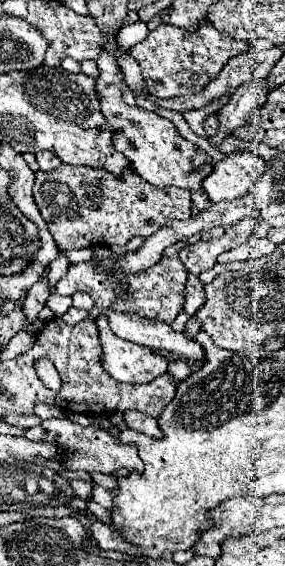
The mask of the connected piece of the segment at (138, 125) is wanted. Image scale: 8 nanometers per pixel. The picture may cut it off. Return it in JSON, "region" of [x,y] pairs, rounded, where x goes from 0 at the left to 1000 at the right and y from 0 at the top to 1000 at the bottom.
{"region":[[[354,88],[340,102],[340,120],[347,120],[347,138],[333,145],[340,177],[354,180],[354,198],[396,237],[396,258],[418,269],[432,269],[439,279],[481,300],[481,307],[502,311],[544,332],[628,329],[656,336],[705,336],[705,322],[747,304],[740,276],[712,261],[649,247],[614,226],[614,219],[600,219],[600,212],[502,191],[446,187],[432,180],[425,120],[411,117],[404,102],[382,99],[368,88]]]}

